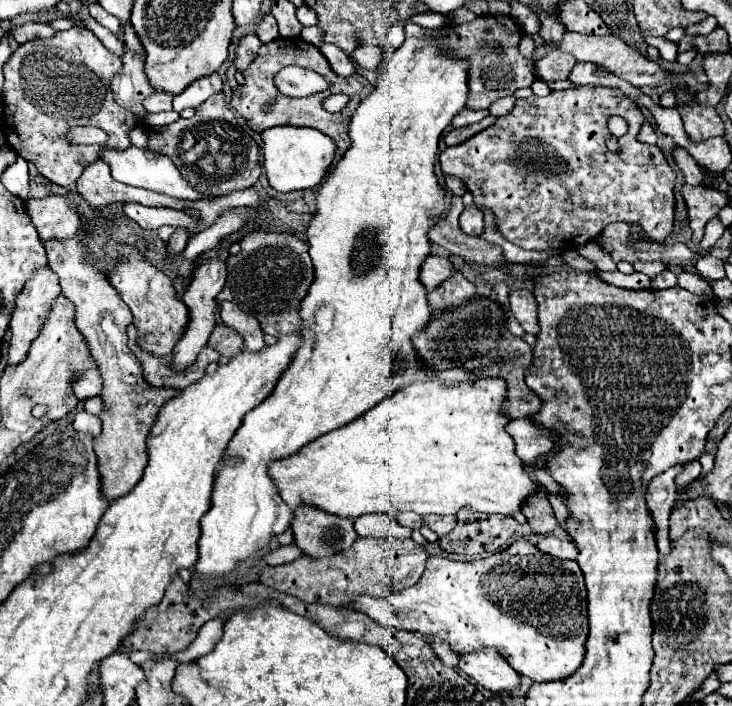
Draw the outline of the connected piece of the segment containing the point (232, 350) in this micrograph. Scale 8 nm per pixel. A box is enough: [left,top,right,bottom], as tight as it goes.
[208,323,244,357]

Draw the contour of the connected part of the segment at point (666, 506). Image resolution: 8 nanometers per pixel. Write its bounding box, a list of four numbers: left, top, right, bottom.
[646,465,684,557]

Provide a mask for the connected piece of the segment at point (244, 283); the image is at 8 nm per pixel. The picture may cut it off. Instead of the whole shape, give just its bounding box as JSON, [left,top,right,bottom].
[218,231,314,337]

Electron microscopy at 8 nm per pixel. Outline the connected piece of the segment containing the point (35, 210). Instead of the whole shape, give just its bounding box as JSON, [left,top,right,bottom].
[26,195,80,241]

